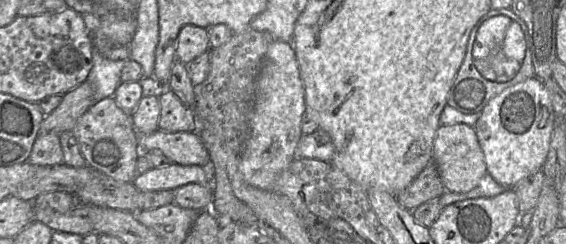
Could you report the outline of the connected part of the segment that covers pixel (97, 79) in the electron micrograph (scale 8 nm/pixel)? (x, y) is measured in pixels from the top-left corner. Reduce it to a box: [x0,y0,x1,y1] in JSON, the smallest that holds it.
[86,45,126,102]

